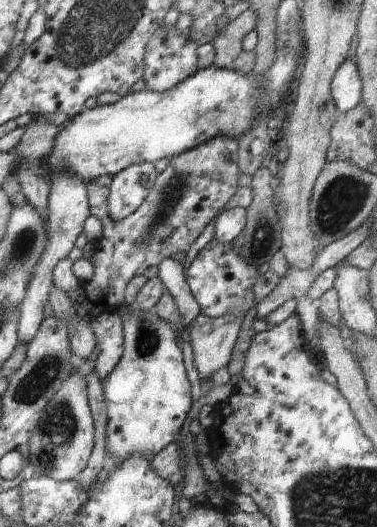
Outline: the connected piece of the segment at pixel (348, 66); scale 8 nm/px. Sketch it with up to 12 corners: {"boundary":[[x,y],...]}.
{"boundary":[[351,55],[334,73],[330,90],[340,114],[361,103],[361,82]]}

